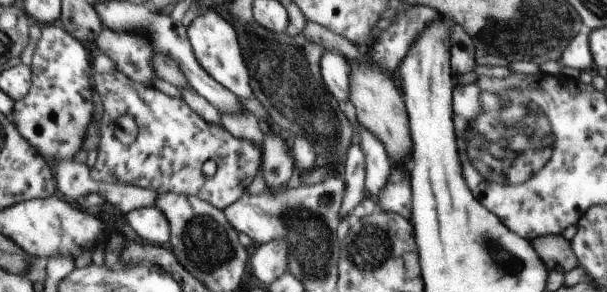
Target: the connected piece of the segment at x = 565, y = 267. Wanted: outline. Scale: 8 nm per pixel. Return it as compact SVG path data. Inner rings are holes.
M561 235L540 236L530 241L548 271L565 274L577 266L572 247Z

